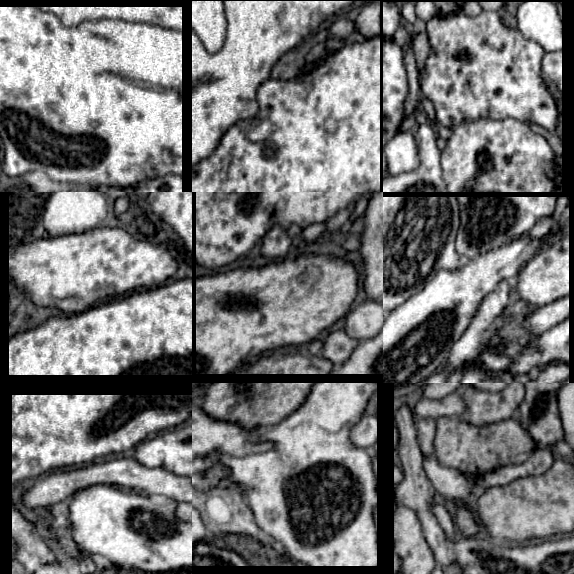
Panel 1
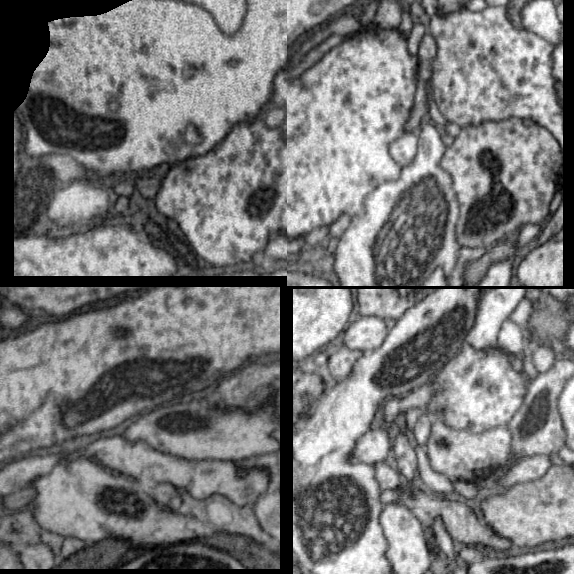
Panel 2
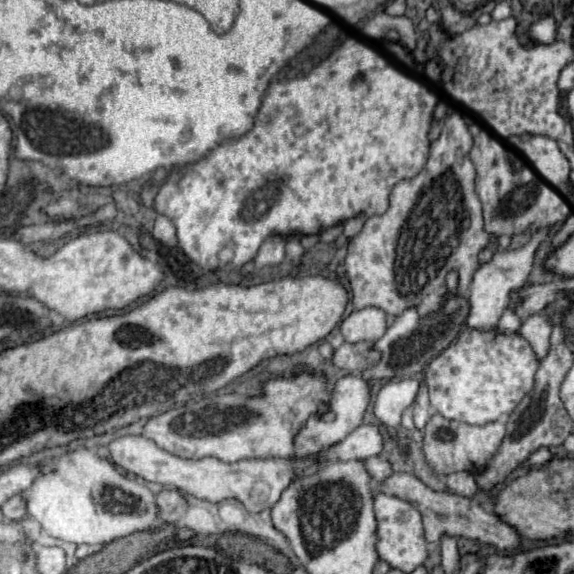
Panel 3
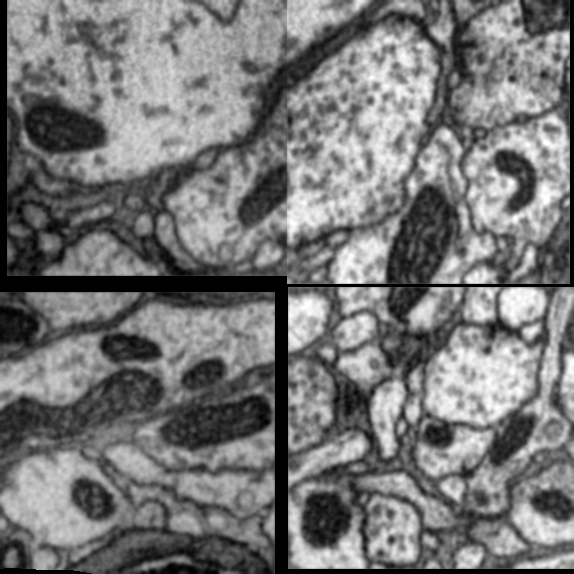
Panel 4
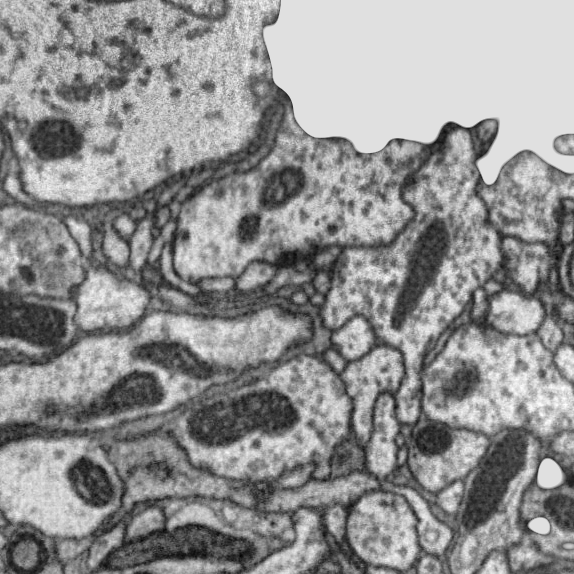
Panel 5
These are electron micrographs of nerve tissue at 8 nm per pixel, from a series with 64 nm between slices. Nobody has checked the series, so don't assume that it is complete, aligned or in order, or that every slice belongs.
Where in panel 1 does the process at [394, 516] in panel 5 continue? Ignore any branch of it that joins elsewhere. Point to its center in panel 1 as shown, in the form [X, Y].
[418, 558]

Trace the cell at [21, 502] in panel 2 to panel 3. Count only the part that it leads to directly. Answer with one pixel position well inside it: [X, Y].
[16, 509]

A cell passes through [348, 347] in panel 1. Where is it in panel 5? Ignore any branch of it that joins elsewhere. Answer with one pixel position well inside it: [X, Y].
[381, 371]

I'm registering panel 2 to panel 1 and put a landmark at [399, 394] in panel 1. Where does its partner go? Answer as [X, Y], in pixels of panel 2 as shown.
[395, 397]

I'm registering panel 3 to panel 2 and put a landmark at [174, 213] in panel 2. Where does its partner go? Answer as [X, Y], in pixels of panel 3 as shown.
[167, 215]

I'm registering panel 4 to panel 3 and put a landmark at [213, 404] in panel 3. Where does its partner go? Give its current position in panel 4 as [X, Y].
[198, 412]

